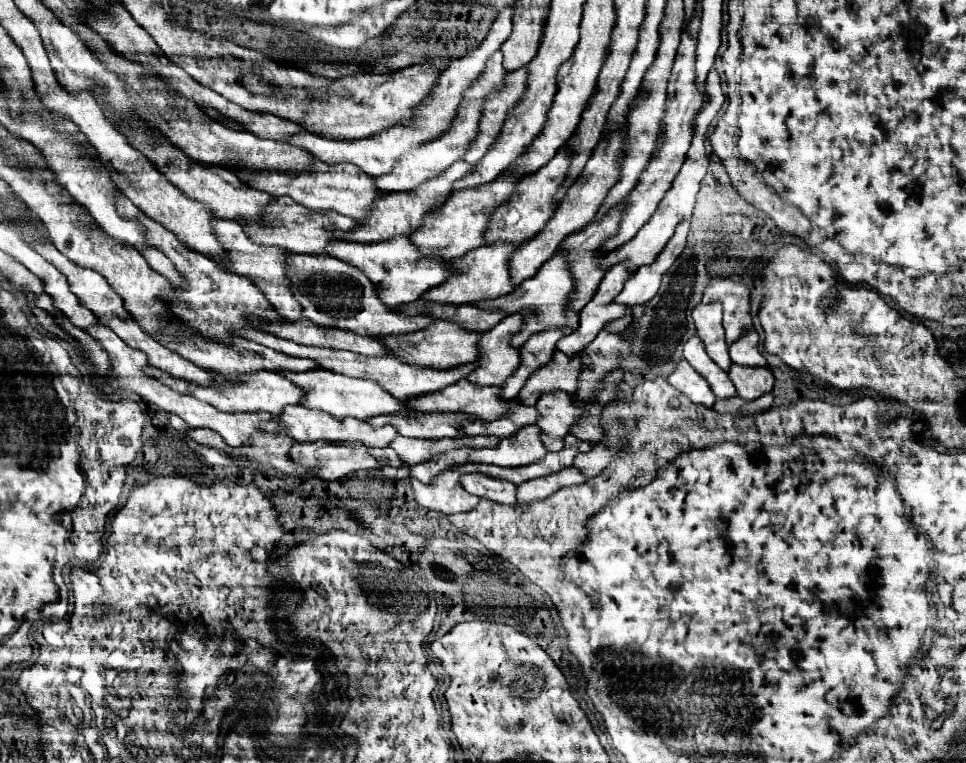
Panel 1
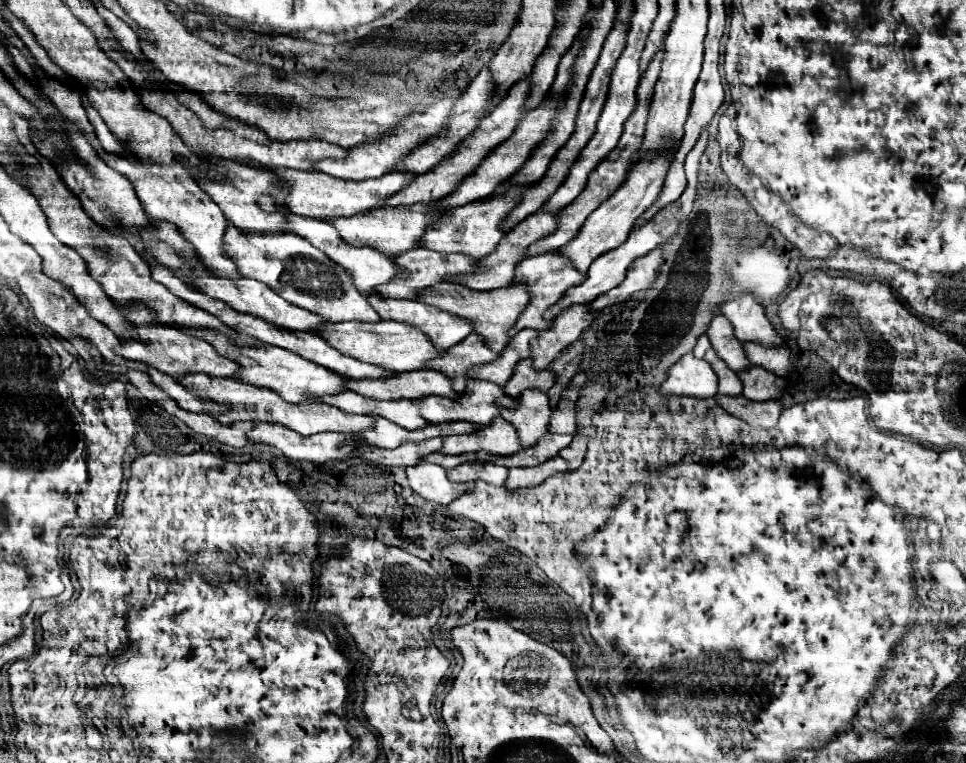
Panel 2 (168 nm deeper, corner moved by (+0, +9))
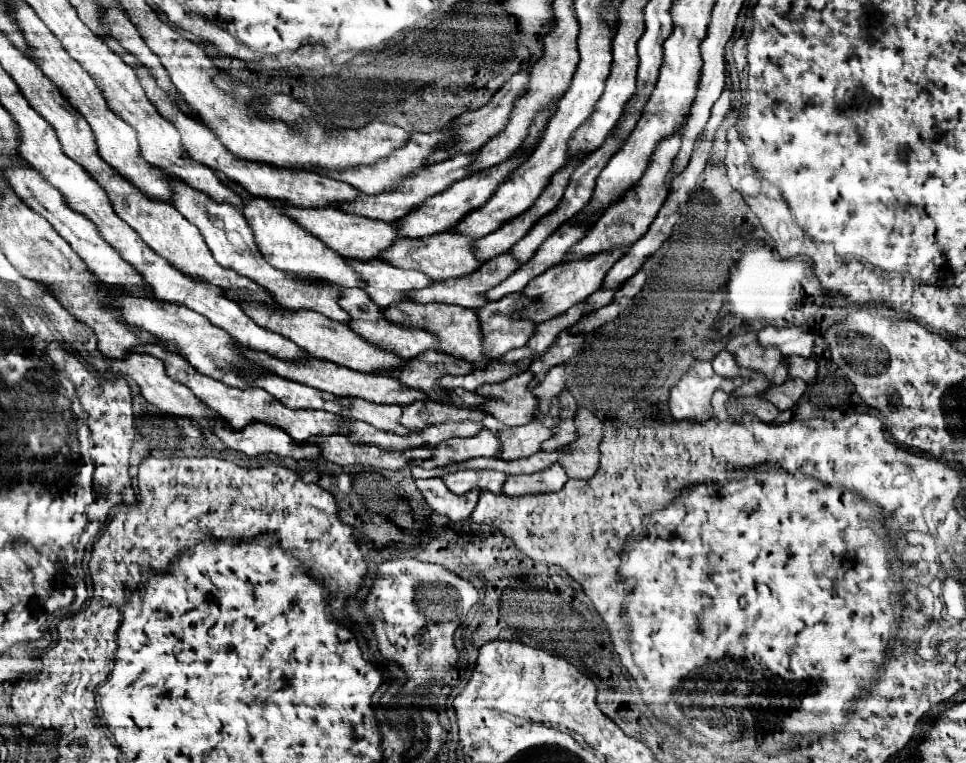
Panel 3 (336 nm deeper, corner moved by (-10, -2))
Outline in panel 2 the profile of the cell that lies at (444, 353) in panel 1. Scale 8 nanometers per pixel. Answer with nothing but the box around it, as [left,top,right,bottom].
[325,320,443,370]

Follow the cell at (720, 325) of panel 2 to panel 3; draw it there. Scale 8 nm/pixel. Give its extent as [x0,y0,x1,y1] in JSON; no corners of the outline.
[727,333,789,385]

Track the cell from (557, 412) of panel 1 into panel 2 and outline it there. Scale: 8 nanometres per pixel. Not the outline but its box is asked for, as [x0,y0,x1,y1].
[503,390,549,448]

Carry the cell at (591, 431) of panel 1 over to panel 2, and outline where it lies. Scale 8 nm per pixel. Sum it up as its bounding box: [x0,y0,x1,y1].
[549,400,577,434]

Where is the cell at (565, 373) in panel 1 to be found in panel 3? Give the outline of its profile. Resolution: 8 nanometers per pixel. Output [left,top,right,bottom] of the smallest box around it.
[477,381,537,427]

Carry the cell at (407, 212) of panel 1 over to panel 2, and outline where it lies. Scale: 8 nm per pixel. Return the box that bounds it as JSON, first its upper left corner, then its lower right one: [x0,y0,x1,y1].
[275,170,417,220]

